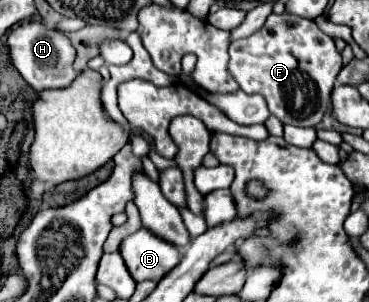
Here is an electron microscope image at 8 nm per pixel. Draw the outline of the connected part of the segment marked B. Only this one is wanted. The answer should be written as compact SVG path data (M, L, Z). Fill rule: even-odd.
M145 227L123 239L119 253L123 255L125 265L137 283L159 283L179 263L179 251Z

